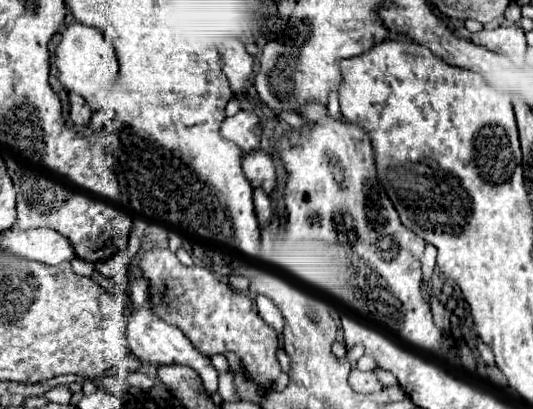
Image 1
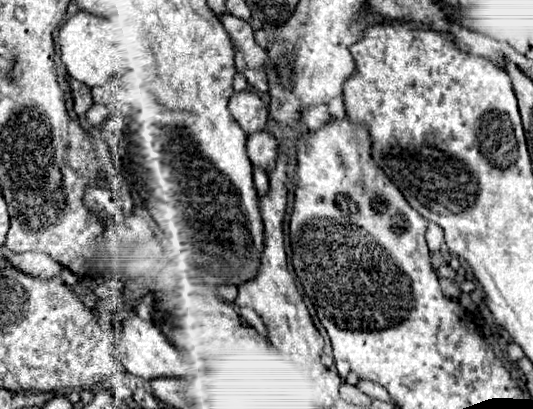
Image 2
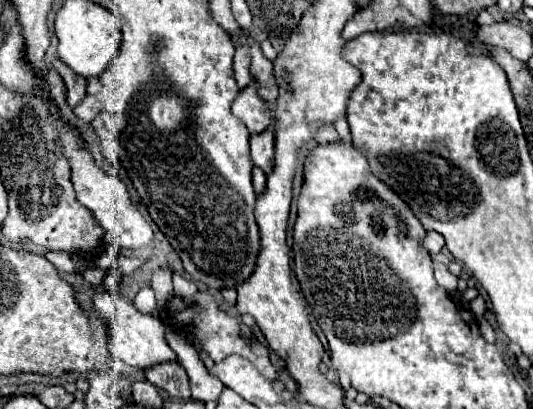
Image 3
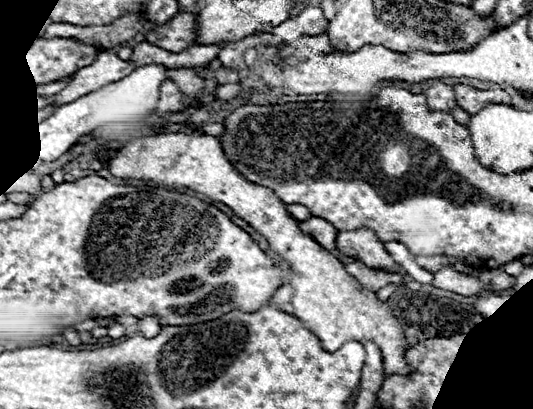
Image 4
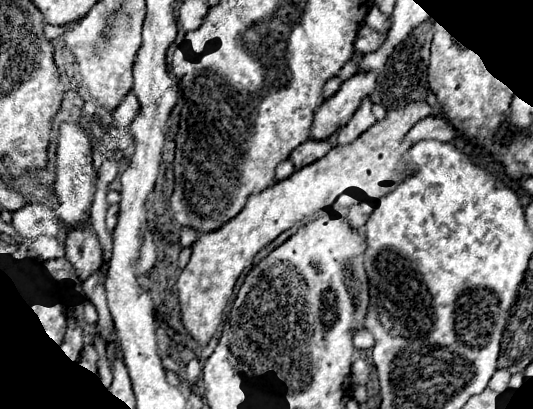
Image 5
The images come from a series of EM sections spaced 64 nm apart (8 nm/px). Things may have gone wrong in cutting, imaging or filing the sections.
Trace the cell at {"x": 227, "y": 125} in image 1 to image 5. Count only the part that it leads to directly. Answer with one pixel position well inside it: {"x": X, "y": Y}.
{"x": 334, "y": 114}

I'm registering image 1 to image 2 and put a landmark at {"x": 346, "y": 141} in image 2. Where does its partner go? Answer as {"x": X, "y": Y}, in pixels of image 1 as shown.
{"x": 344, "y": 155}

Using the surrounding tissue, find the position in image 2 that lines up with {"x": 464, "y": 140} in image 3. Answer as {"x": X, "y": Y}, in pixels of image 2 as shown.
{"x": 462, "y": 133}

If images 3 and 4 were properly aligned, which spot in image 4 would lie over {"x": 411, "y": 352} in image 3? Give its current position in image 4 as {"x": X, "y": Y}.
{"x": 66, "y": 253}

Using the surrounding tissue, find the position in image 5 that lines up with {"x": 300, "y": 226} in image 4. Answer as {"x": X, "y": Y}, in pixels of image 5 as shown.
{"x": 294, "y": 176}

